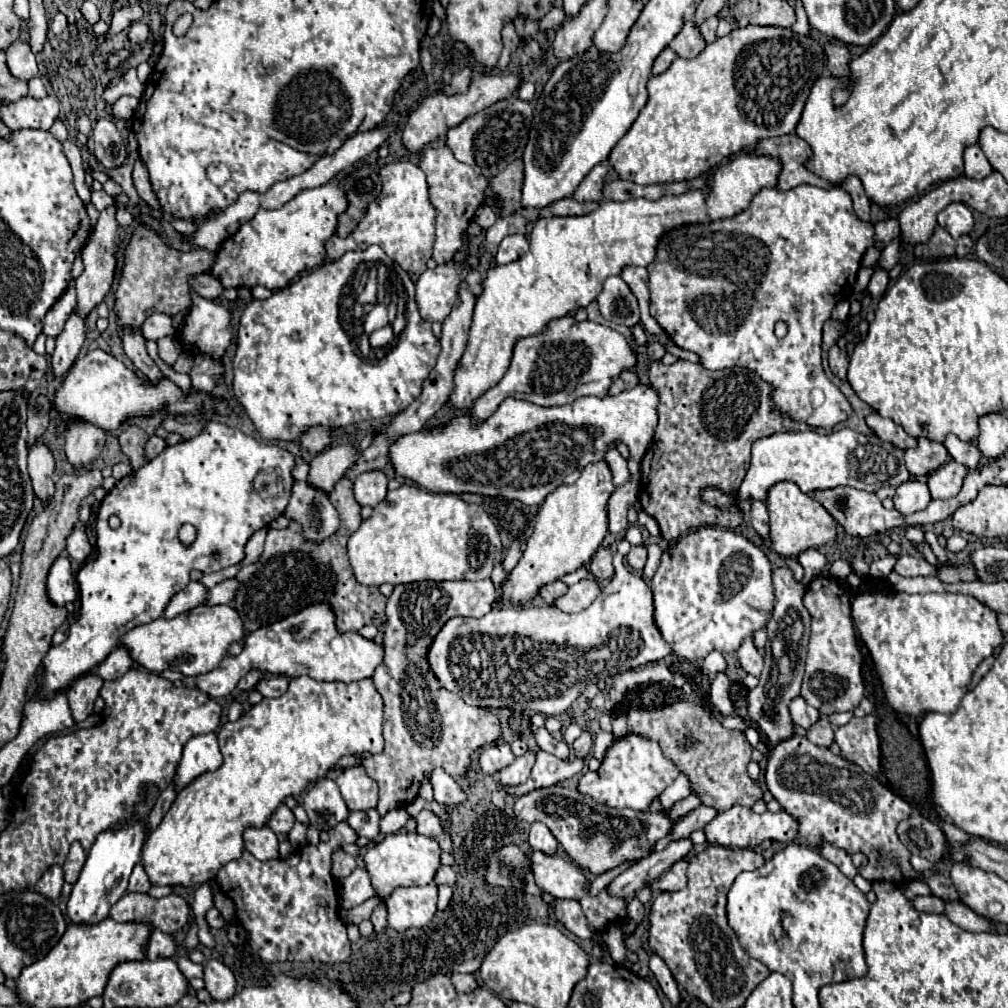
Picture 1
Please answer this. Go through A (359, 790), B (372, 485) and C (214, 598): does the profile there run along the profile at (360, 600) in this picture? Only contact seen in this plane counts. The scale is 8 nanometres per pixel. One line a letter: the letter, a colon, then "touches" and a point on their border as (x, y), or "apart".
A: apart
B: touches (354, 496)
C: touches (236, 590)

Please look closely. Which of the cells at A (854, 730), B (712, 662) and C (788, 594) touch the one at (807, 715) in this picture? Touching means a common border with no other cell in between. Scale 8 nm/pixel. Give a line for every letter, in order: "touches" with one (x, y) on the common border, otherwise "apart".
A: apart
B: apart
C: touches (788, 708)

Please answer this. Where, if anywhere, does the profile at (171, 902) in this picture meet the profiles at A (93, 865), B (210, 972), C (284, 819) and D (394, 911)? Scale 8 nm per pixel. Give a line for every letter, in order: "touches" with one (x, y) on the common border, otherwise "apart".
A: touches (115, 902)
B: apart
C: apart
D: apart

